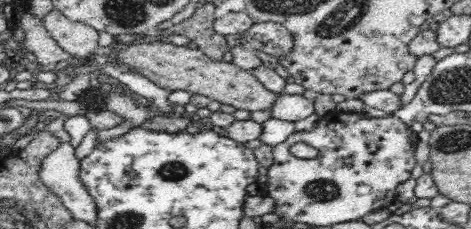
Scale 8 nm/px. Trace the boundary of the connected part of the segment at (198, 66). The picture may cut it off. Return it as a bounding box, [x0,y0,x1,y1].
[115,43,284,112]

